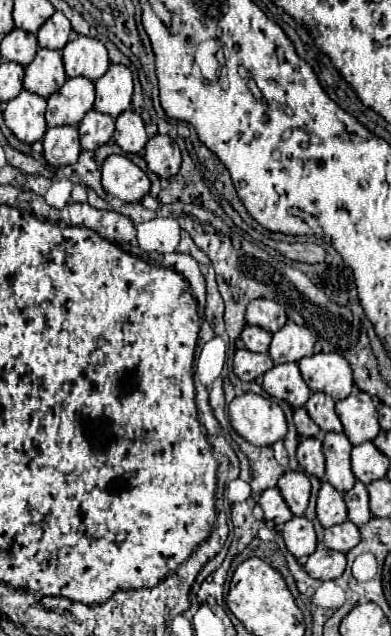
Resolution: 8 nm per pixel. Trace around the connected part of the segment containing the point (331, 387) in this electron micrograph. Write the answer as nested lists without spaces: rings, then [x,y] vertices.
[[[317,353],[299,361],[301,377],[311,391],[323,391],[341,401],[353,389],[353,373],[345,357],[337,353]]]

